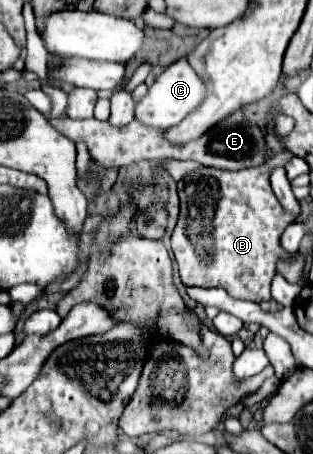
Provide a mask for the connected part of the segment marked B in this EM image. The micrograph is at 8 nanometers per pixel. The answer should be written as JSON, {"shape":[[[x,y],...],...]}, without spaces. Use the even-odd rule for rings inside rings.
{"shape":[[[283,148],[256,168],[228,172],[202,166],[184,174],[178,182],[180,218],[172,232],[172,252],[184,286],[224,288],[234,298],[258,304],[270,300],[276,264],[280,260],[294,262],[296,258],[280,242],[282,232],[294,224],[296,216],[282,208],[270,188],[268,174],[276,167],[284,167],[293,157]]]}

